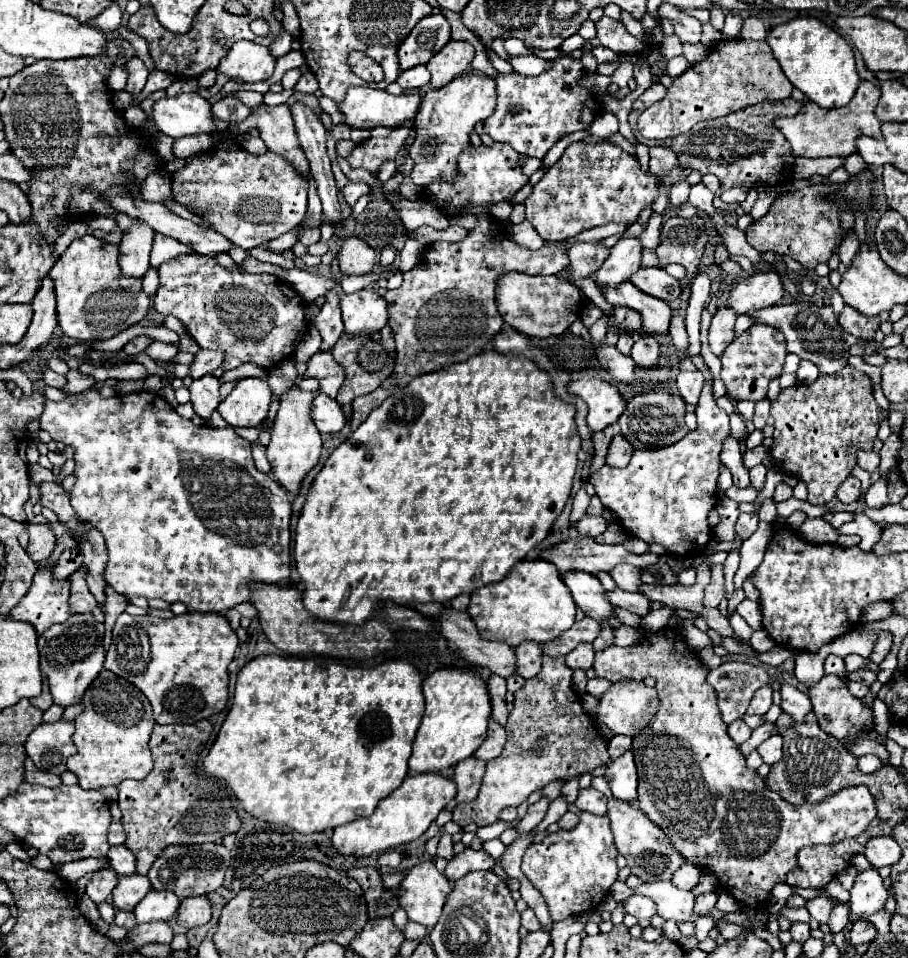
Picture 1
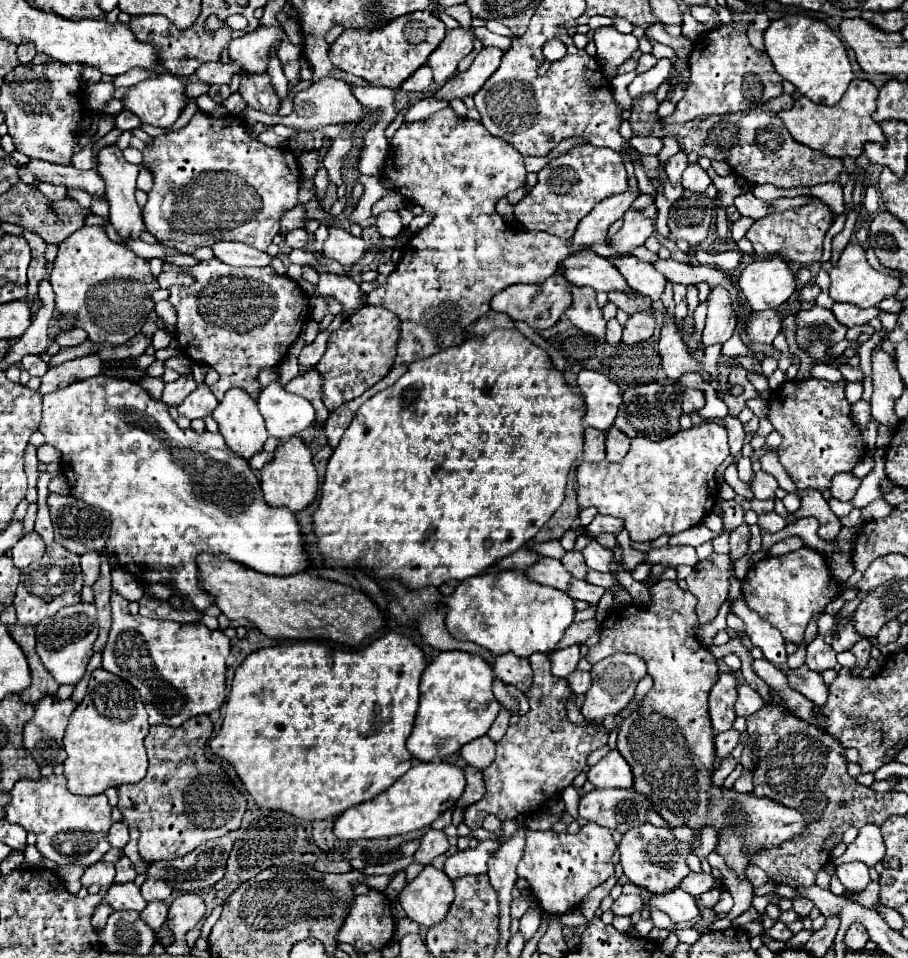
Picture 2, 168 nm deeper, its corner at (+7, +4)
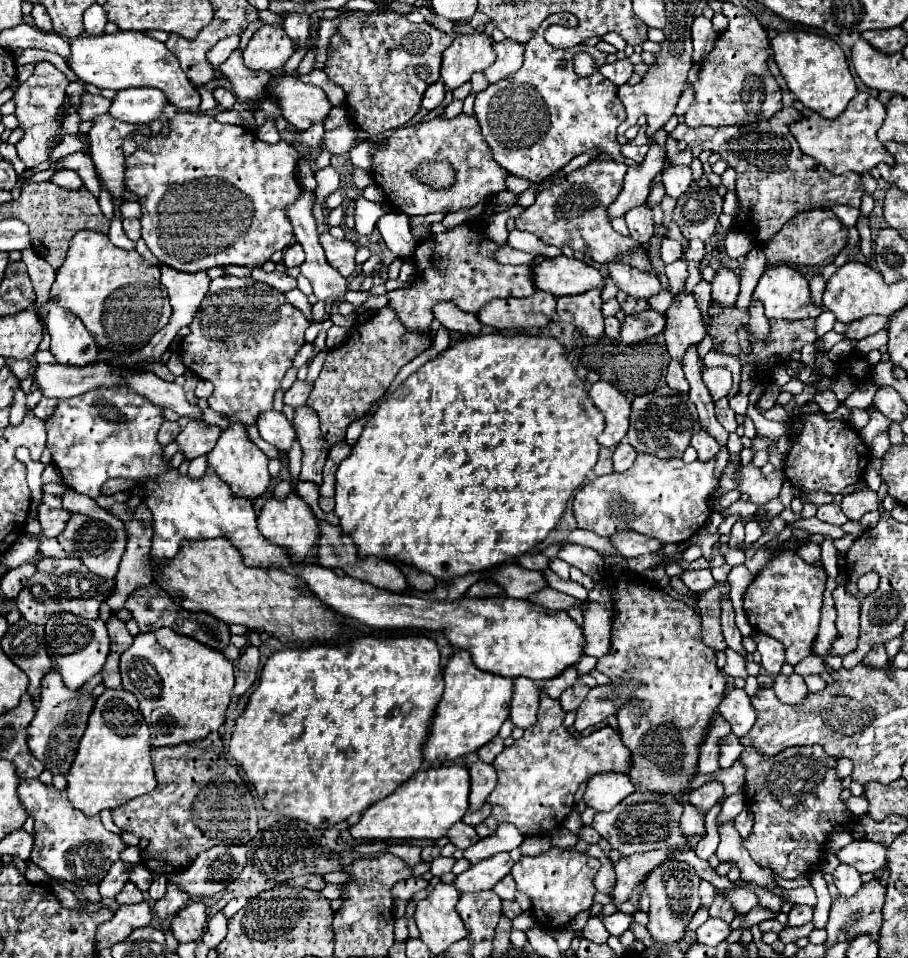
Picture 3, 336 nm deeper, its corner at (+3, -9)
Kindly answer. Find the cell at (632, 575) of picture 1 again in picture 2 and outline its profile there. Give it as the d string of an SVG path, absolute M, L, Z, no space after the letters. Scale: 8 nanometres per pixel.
M596 541L588 543L584 549L582 549L582 555L584 555L584 561L590 569L596 569L596 571L608 571L610 569L610 559L612 559L612 553L608 549L604 549L602 545L598 545Z

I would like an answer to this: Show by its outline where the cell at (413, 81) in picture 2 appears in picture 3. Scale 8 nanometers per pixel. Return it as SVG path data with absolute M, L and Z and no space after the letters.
M442 82L432 84L432 86L424 92L422 108L424 108L424 110L434 110L438 104L442 104L442 100L444 100L444 92L446 92L446 88L444 88Z

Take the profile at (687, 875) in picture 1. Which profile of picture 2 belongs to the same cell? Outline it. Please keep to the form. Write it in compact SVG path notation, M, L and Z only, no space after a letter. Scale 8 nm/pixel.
M690 873L682 881L682 889L688 891L690 895L700 895L700 893L710 891L714 887L716 887L716 877L714 875L706 875L706 873Z

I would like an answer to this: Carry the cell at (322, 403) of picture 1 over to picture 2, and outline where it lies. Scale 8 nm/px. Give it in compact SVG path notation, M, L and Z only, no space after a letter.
M278 381L260 393L258 409L264 417L266 431L276 439L294 437L314 425L314 407L306 399L288 393Z

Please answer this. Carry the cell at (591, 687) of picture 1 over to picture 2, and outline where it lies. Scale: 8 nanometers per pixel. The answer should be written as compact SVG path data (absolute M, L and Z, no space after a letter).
M574 671L568 675L568 685L574 693L586 693L588 687L590 687L590 673L586 671Z

